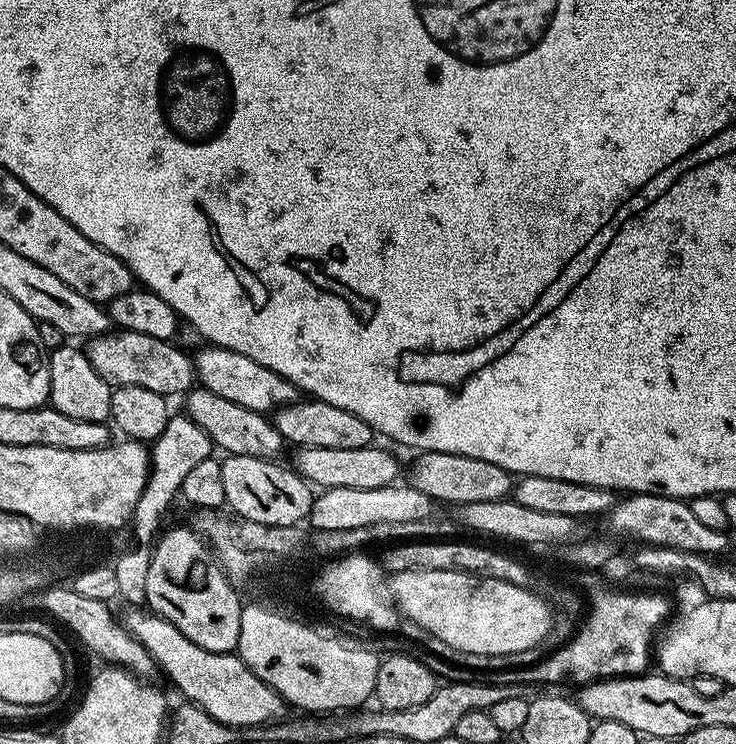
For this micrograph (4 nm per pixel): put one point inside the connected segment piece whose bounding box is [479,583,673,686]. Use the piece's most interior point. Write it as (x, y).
(618, 639)

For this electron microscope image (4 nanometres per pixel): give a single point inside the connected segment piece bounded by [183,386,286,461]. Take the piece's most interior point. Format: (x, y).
(238, 432)

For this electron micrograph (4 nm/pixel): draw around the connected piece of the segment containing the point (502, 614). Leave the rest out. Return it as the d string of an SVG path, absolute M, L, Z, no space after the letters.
M411 568L408 572L392 572L387 588L391 593L391 603L411 623L424 628L434 638L446 642L446 646L454 646L454 650L466 650L470 654L527 654L547 638L548 631L552 628L553 605L545 597L522 586L514 586L511 582L502 582L498 578L482 578L454 570Z

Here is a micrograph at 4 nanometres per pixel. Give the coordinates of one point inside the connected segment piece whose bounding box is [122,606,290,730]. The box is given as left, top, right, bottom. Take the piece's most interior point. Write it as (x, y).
(218, 682)

